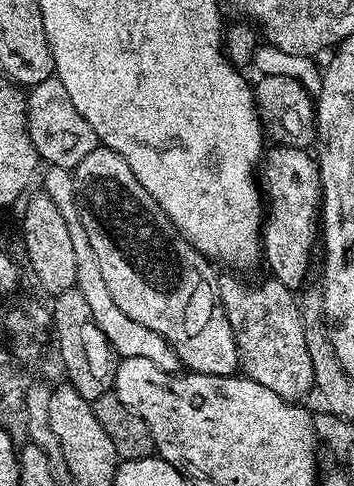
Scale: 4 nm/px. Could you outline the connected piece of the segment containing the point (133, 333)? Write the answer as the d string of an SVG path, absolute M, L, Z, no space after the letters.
M49 166L46 171L43 193L51 196L51 200L55 200L55 205L59 207L59 212L63 212L63 216L70 219L67 232L71 232L71 244L75 251L75 276L77 277L75 288L83 292L83 300L87 300L91 308L91 316L95 316L95 324L103 328L103 336L107 336L118 359L143 356L143 360L151 360L151 364L163 368L163 372L178 373L183 365L168 340L159 336L159 332L151 332L151 328L131 320L131 316L127 316L127 312L122 312L119 304L115 304L115 299L111 297L107 283L103 281L103 272L99 272L99 260L95 260L95 252L91 252L91 240L87 240L87 232L83 232L83 224L80 220L73 220L77 218L77 201L72 173L58 166Z

